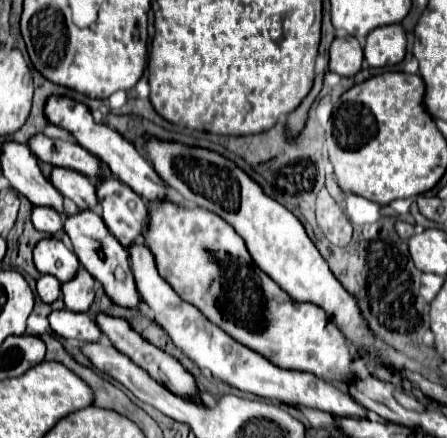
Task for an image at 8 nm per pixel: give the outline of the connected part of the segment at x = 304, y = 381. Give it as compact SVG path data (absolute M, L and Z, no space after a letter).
M134 244L128 248L128 252L130 252L136 288L142 296L142 300L154 312L156 322L168 332L172 342L188 358L192 358L202 370L208 370L214 378L218 378L242 392L250 392L250 394L262 396L262 398L278 400L284 404L300 404L300 406L316 408L316 410L322 410L322 412L328 412L334 416L352 416L352 418L366 416L366 410L362 406L358 406L356 402L352 402L352 398L348 398L348 394L344 390L316 378L314 374L280 368L280 366L268 362L262 354L250 350L248 346L236 342L232 336L224 334L224 330L220 330L216 324L208 322L208 318L204 318L204 314L200 310L196 310L188 302L184 302L182 298L178 298L178 294L172 290L172 286L168 286L168 282L164 282L164 278L160 278L160 272L156 268L156 258L148 246Z

